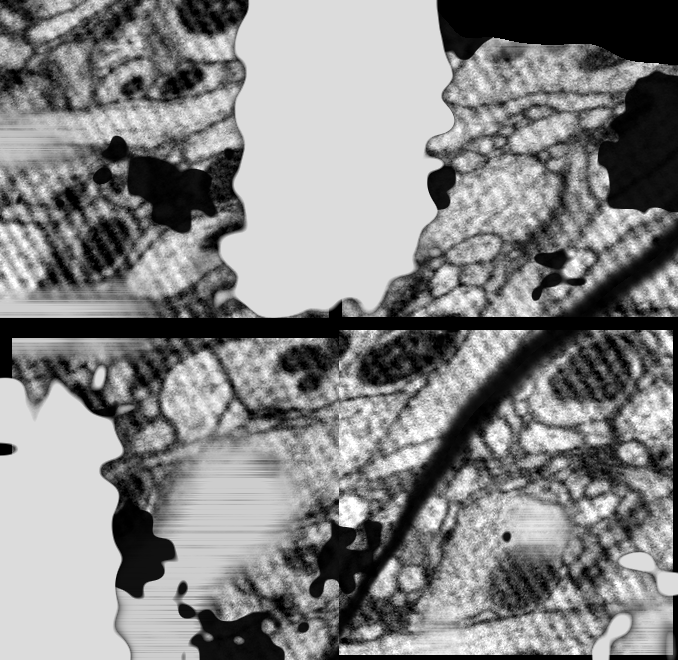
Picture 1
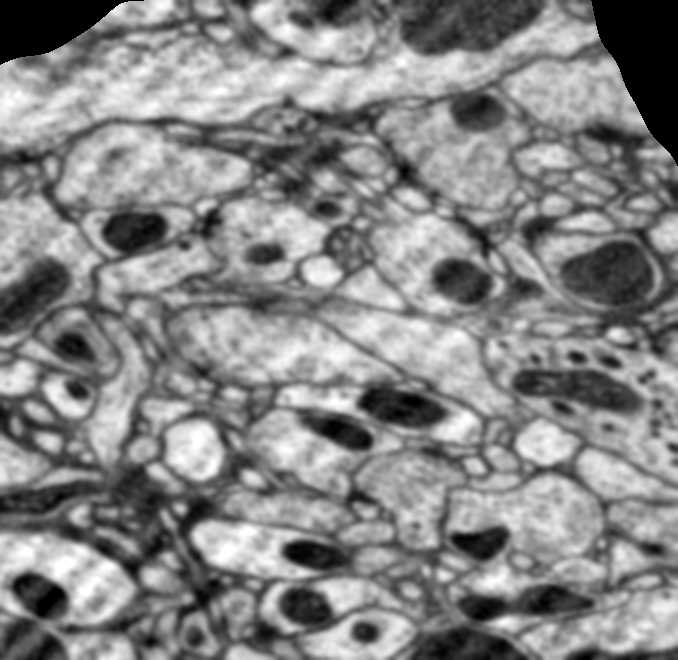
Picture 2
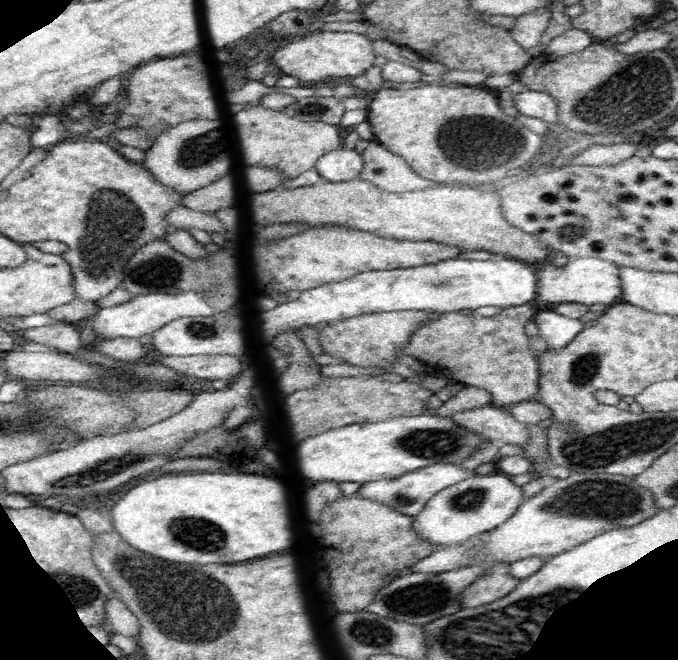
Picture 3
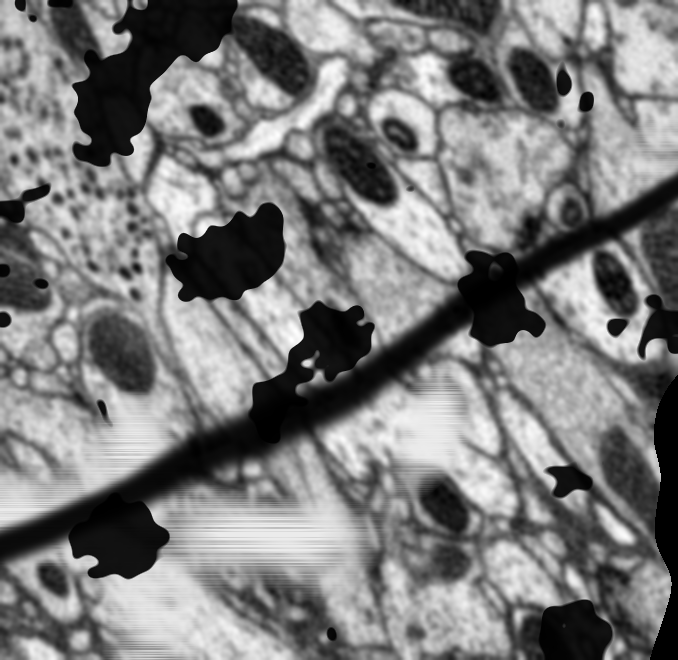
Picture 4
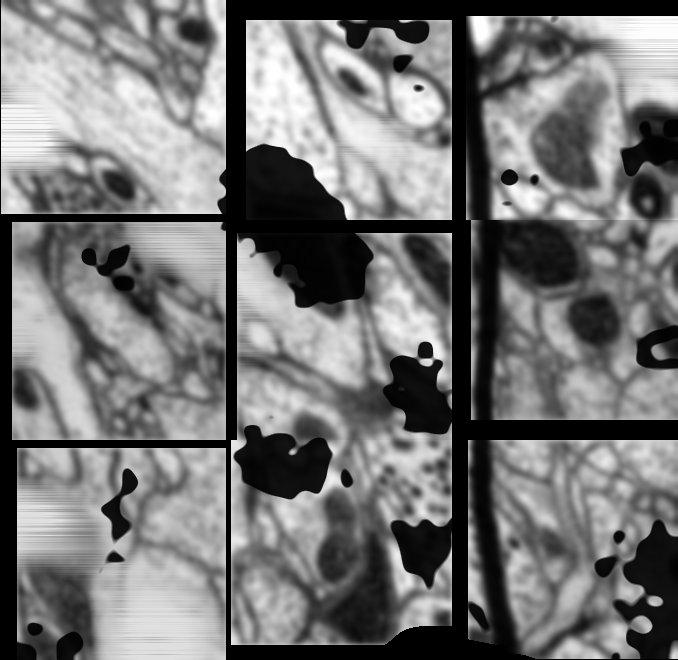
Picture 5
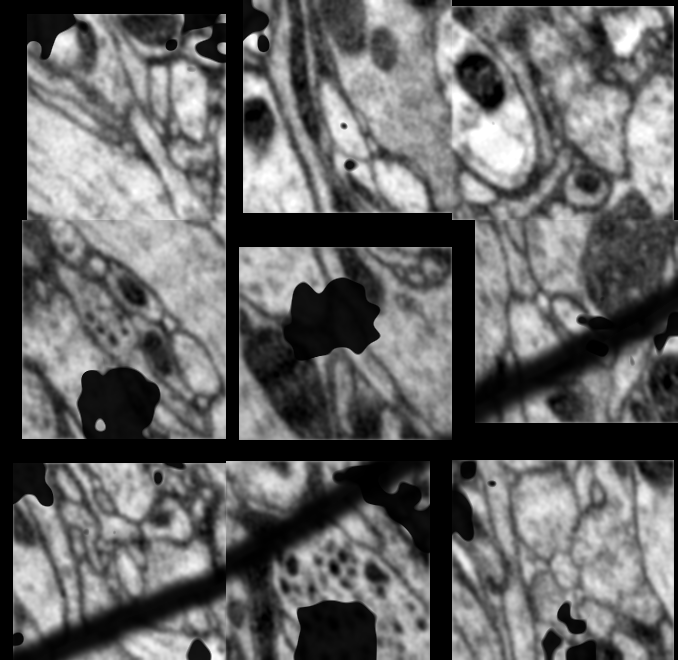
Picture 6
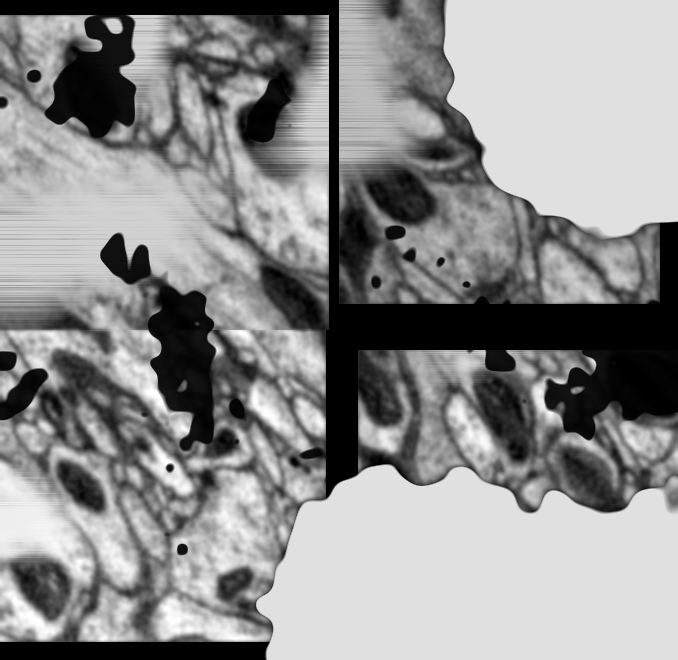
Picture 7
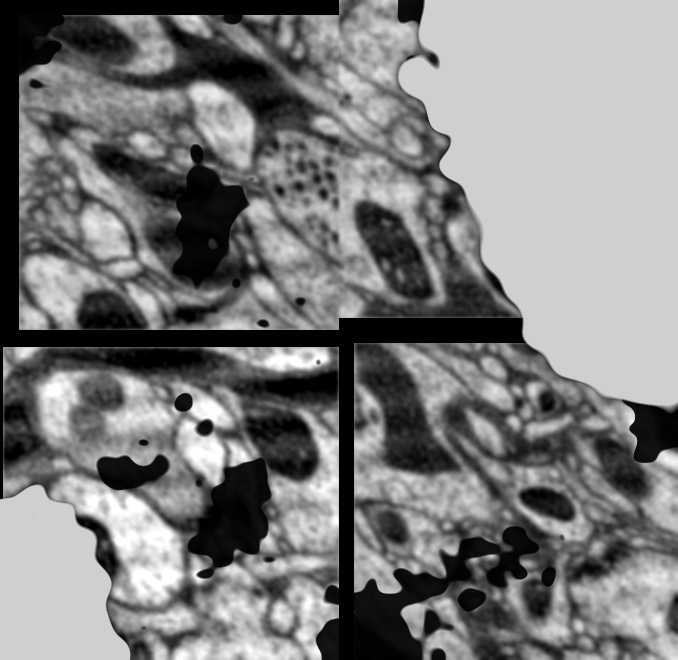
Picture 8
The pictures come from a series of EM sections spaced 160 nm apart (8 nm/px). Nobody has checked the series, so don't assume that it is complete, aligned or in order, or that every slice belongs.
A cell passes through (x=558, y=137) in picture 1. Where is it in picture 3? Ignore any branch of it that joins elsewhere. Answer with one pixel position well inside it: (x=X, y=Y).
(x=676, y=393)

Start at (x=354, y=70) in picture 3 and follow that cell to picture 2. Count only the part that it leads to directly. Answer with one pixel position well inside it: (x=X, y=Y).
(x=366, y=159)

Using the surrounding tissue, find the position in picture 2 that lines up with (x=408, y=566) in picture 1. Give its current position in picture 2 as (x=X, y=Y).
(x=376, y=167)

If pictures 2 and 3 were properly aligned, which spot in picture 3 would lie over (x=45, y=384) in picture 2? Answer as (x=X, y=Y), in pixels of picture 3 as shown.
(x=150, y=326)

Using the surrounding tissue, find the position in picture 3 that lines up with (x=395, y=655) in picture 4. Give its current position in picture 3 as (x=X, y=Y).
(x=64, y=133)

